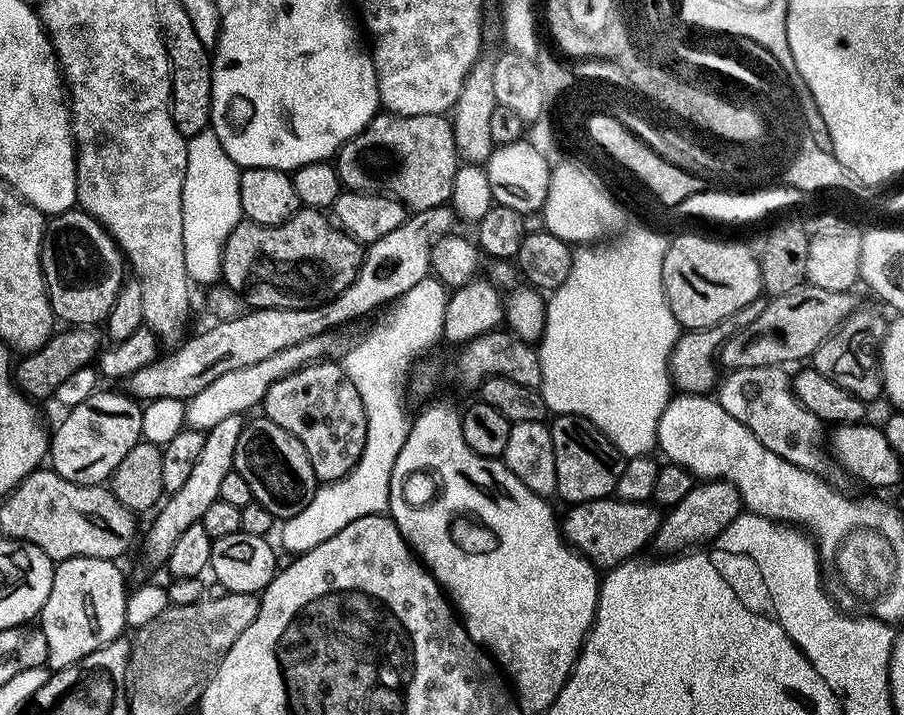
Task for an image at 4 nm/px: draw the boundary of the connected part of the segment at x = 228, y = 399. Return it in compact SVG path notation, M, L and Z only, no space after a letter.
M325 334L312 337L309 340L298 342L296 345L288 345L277 353L270 354L269 357L262 358L261 361L254 362L242 369L231 370L224 373L220 378L214 379L210 385L187 401L184 410L184 419L187 427L197 428L198 431L206 433L208 430L222 422L224 418L244 414L247 408L252 408L263 401L266 390L278 382L286 374L296 372L303 368L305 364L325 359L332 348L332 336Z

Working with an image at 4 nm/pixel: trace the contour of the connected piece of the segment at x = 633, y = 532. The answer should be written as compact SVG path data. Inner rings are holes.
M605 498L571 505L568 517L562 520L562 535L569 545L587 558L598 570L616 568L633 559L628 548L637 554L644 552L648 543L660 531L662 512L655 503L623 498Z

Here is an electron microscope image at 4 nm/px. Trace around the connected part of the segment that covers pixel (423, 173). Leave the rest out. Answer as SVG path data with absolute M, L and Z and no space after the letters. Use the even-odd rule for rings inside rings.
M378 114L338 153L338 171L345 185L367 186L377 194L387 193L417 212L451 201L457 167L454 130L447 115Z

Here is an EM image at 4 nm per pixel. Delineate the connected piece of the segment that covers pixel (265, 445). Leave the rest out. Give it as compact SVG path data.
M267 418L259 419L250 422L248 420L243 425L237 449L234 450L233 469L238 474L242 474L242 478L246 478L252 491L253 501L266 506L266 510L270 510L270 514L277 521L283 522L298 514L310 502L313 492L318 487L318 481L306 452L306 446L302 446L300 439L282 426L278 426L278 422Z

